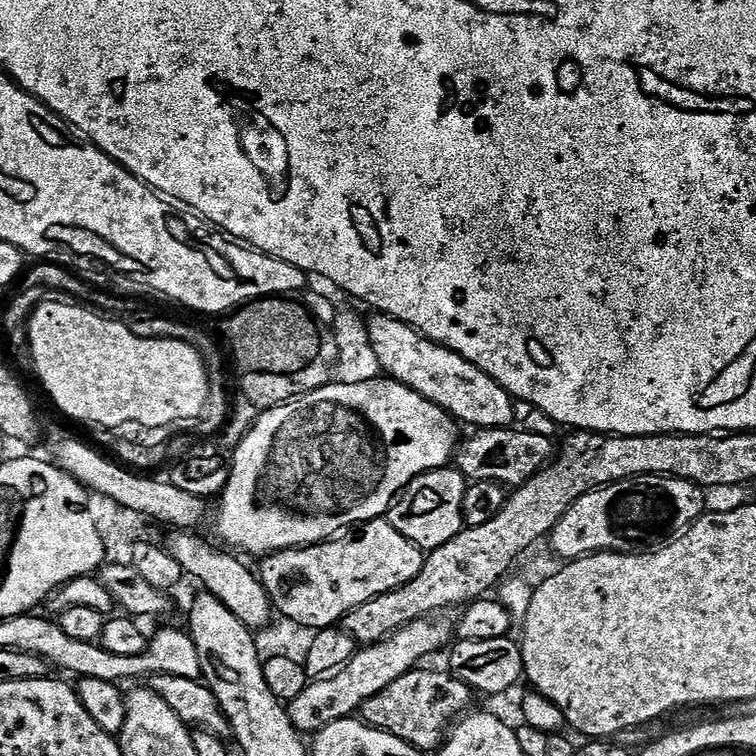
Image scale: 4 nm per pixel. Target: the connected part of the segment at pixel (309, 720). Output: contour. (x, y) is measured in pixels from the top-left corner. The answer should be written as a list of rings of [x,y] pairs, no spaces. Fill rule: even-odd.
[[[425,618],[407,624],[395,636],[381,640],[379,644],[361,647],[335,674],[309,683],[308,687],[302,690],[302,694],[298,694],[298,698],[294,698],[287,705],[288,717],[297,732],[315,734],[327,724],[333,724],[335,720],[351,717],[355,713],[352,711],[355,708],[357,711],[364,701],[390,686],[390,682],[394,682],[399,676],[413,671],[423,656],[432,656],[439,648],[447,649],[448,639],[454,636],[454,624],[440,619],[444,618]]]

